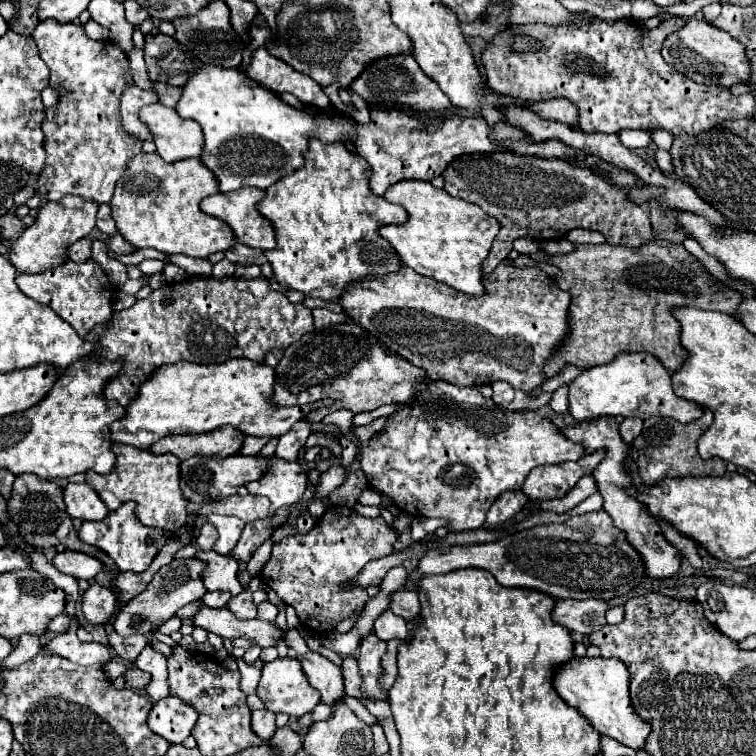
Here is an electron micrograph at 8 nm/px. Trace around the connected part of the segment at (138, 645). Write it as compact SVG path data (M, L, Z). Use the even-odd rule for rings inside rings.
M111 632L107 636L107 640L109 640L109 646L115 650L115 654L119 658L123 658L125 662L133 662L139 656L139 652L149 644L143 634L135 634L135 636L123 638L117 632Z

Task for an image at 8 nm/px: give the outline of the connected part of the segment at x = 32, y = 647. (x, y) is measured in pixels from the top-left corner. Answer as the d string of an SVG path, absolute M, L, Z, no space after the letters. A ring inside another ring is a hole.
M21 634L21 642L13 648L13 652L5 658L5 666L19 666L25 660L31 660L41 650L41 642L37 636Z

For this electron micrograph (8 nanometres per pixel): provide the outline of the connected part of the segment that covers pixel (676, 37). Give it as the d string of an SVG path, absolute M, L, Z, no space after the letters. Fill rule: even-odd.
M687 20L685 28L667 36L663 44L663 58L669 66L697 84L719 84L723 88L731 88L735 84L751 82L751 64L745 56L745 46L705 20Z

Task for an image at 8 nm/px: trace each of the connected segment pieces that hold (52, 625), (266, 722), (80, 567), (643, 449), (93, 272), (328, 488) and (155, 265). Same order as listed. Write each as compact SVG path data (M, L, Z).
M65 614L53 618L53 620L49 622L49 626L47 626L47 630L49 630L49 632L55 632L55 634L67 632L67 628L69 628L69 616L65 616Z
M253 710L251 728L263 742L267 742L275 732L275 714L269 710Z
M73 550L57 552L53 556L53 566L63 574L69 574L75 578L85 578L85 580L91 580L95 574L99 574L103 570L103 564L97 558L87 556L83 552L73 552Z
M707 408L703 410L703 426L701 422L693 420L689 424L681 424L673 418L649 418L643 424L641 436L633 442L639 448L637 468L639 476L647 486L661 482L663 478L683 478L683 476L723 476L725 462L723 460L703 460L697 452L697 438L709 428L713 420L713 412Z
M67 260L65 264L61 264L49 272L43 272L43 274L33 274L33 276L19 274L17 286L25 296L29 296L33 300L51 298L51 302L39 302L39 304L49 306L57 316L61 316L67 324L71 324L81 338L97 324L107 324L109 316L113 314L111 304L115 298L115 286L109 282L103 268L93 260L89 260L85 264Z
M331 466L327 472L321 474L321 480L319 480L319 486L317 486L317 498L315 500L321 500L325 496L329 496L335 488L339 488L347 478L347 470L343 470L341 466Z
M147 259L140 264L138 264L139 269L142 274L151 275L155 272L159 272L159 270L163 270L163 262L159 262L157 259Z

